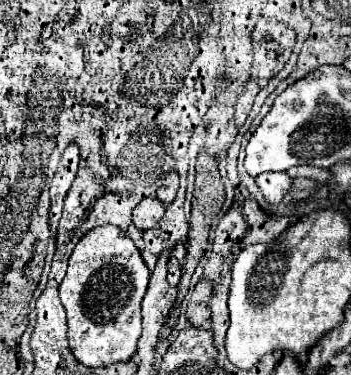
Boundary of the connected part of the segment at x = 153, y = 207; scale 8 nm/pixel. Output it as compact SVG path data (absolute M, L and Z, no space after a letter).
M144 198L132 212L132 220L140 230L154 228L166 212L166 206L158 198Z

